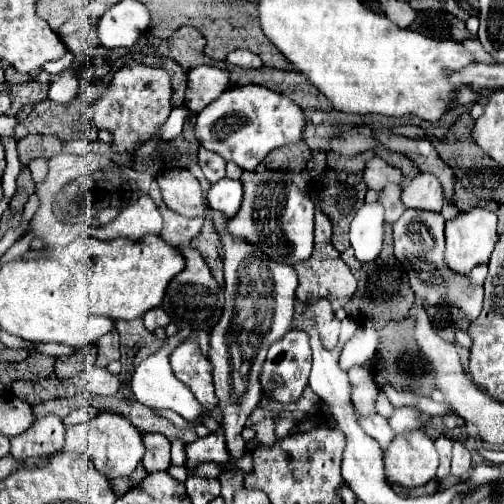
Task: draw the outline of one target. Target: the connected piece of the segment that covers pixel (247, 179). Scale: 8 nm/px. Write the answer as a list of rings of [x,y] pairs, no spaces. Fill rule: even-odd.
[[[252,170],[242,174],[242,186],[242,206],[238,214],[228,220],[228,234],[262,248],[268,258],[290,266],[310,258],[314,246],[314,202],[290,180],[290,176],[274,170]]]

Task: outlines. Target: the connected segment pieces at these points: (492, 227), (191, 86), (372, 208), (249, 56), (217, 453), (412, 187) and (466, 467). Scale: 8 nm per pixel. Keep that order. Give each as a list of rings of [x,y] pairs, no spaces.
[[[474,206],[466,212],[458,212],[452,220],[446,220],[446,262],[448,262],[450,270],[466,274],[476,264],[488,262],[496,240],[498,240],[498,232],[496,232],[496,214],[494,212],[480,208],[480,206]]]
[[[196,66],[188,70],[186,80],[186,108],[192,112],[204,110],[214,98],[218,98],[230,84],[230,72],[218,66]]]
[[[380,202],[364,204],[350,224],[350,246],[354,258],[372,262],[378,258],[384,240],[384,210]]]
[[[234,50],[226,60],[240,68],[260,68],[262,66],[262,60],[256,54],[252,54],[250,50]]]
[[[224,430],[198,438],[196,442],[186,444],[184,450],[186,450],[186,470],[196,470],[202,462],[226,464],[230,458],[224,442]]]
[[[418,174],[404,190],[402,190],[402,202],[406,208],[418,208],[418,210],[432,210],[440,212],[444,204],[444,192],[432,174]]]
[[[454,442],[454,452],[452,452],[452,474],[458,476],[458,478],[466,478],[470,470],[472,470],[470,452],[464,448],[462,442]]]

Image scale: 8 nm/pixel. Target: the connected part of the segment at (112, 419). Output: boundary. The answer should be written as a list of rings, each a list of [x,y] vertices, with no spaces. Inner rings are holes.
[[[102,408],[96,418],[90,418],[82,424],[66,428],[66,444],[64,444],[62,452],[66,452],[66,450],[74,450],[78,454],[90,456],[94,466],[106,478],[112,480],[112,478],[130,476],[136,470],[136,466],[144,454],[144,444],[142,444],[142,436],[140,436],[138,428],[130,420],[126,420],[122,414],[118,414],[110,408]]]

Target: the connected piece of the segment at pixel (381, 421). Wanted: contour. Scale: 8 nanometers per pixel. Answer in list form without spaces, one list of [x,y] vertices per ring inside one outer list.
[[[356,412],[356,416],[358,416],[362,428],[364,428],[374,440],[378,440],[378,444],[380,444],[382,450],[386,450],[386,448],[390,446],[390,442],[394,440],[394,436],[396,436],[394,430],[388,426],[386,418],[382,418],[380,414],[374,414],[374,416],[370,416],[370,418],[362,418],[358,412]]]

